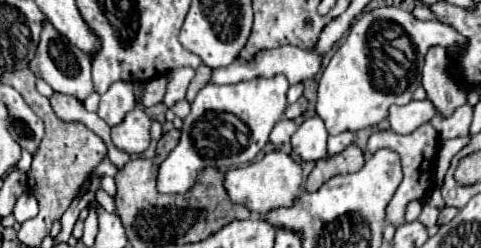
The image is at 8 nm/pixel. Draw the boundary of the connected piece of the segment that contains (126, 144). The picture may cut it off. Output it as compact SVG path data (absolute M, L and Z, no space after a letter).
M133 110L119 126L111 128L111 138L117 148L127 154L141 154L151 142L151 118L143 110Z

